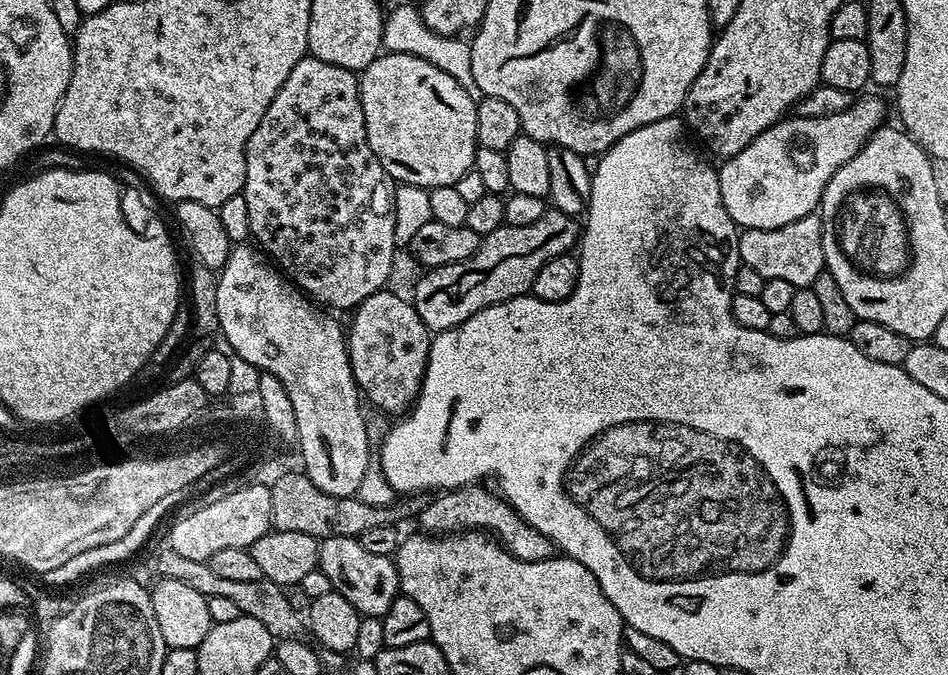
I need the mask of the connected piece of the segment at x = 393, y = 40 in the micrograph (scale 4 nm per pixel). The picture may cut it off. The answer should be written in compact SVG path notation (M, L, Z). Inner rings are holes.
M400 4L393 12L389 11L384 17L384 33L382 34L385 53L397 52L410 54L438 66L438 70L446 70L450 78L454 78L470 94L475 101L481 99L482 93L478 82L474 80L474 66L472 65L472 45L460 36L443 36L430 28L424 21L423 11L412 4Z

